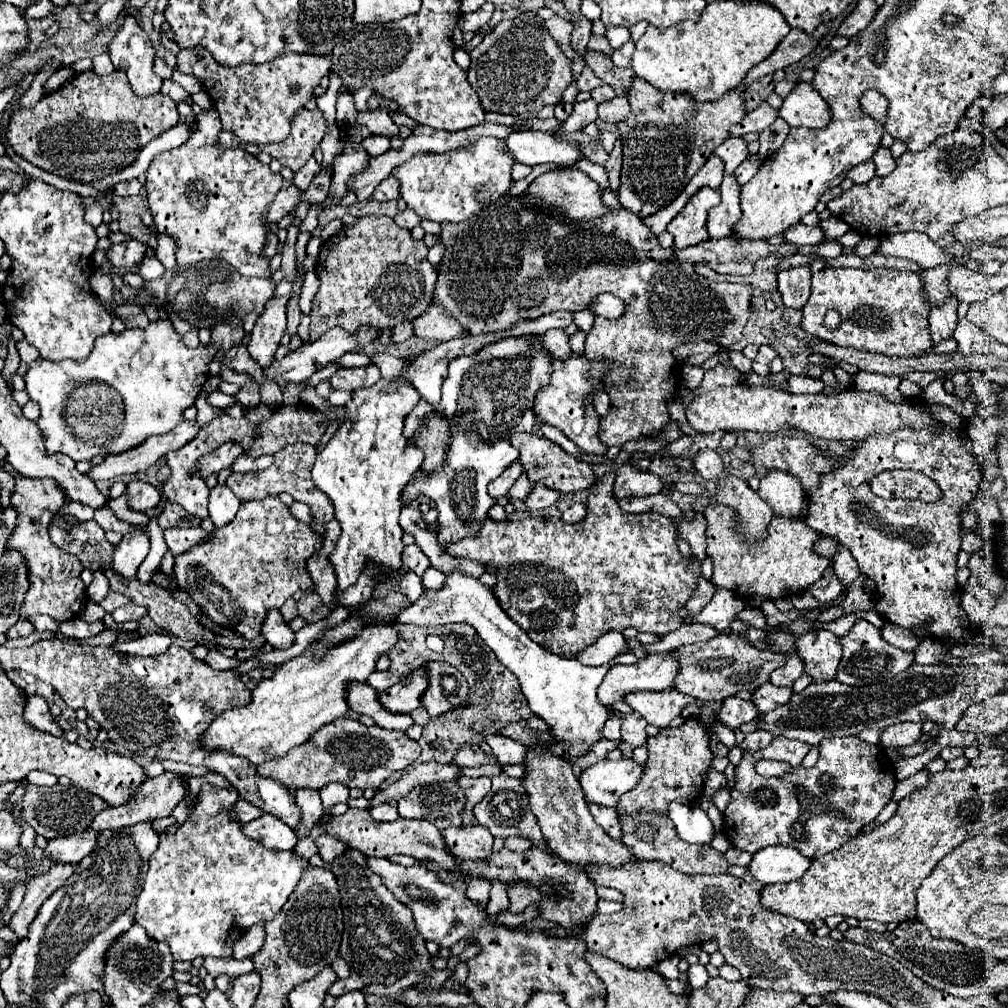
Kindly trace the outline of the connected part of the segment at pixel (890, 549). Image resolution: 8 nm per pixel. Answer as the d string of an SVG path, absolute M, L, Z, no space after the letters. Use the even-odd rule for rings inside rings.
M941 423L941 429L935 433L931 427L927 429L897 429L885 437L865 437L859 439L855 447L851 447L841 459L843 465L835 471L823 473L821 483L817 489L809 491L809 515L807 515L807 525L815 529L821 535L831 535L835 537L841 545L845 545L853 559L857 561L861 573L865 573L869 579L877 583L877 595L875 595L875 605L879 613L899 625L899 627L917 627L917 625L927 625L929 633L939 639L949 639L951 643L977 643L977 645L997 645L995 639L981 637L981 633L973 631L971 637L971 627L967 613L961 607L959 591L957 591L957 581L955 581L955 571L957 571L957 553L961 549L961 511L969 501L979 491L979 483L983 477L981 465L975 459L975 455L967 447L967 433L965 429L953 429L951 425ZM887 469L911 469L925 473L931 477L939 489L941 489L941 499L927 503L921 499L881 499L871 493L871 479Z

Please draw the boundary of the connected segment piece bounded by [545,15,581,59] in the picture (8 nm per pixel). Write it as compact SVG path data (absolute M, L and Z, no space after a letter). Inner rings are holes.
M553 15L551 19L545 21L551 37L561 45L563 53L569 57L569 59L581 59L579 53L571 47L571 33L573 33L573 23L569 23L567 19L559 17L559 15Z

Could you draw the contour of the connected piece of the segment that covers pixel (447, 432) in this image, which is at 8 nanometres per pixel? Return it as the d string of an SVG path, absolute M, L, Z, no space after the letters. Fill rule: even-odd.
M427 401L421 403L407 415L404 422L403 435L415 441L423 453L425 461L421 469L425 473L437 473L447 465L447 447L451 445L451 429L441 415L437 415Z

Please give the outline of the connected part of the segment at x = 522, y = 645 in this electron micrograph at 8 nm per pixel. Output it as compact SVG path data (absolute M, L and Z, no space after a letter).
M449 573L441 589L427 591L429 603L413 603L409 609L397 615L399 623L415 625L443 625L443 623L469 623L481 635L481 639L495 651L497 659L519 679L521 691L529 701L531 711L541 717L557 745L569 757L581 757L591 751L591 745L601 739L603 725L609 717L609 711L595 701L597 687L611 669L611 665L634 664L638 658L625 653L613 658L601 667L581 665L577 659L567 659L555 653L549 653L523 633L515 621L503 613L495 601L489 587L481 585L475 577L463 577L461 573Z

